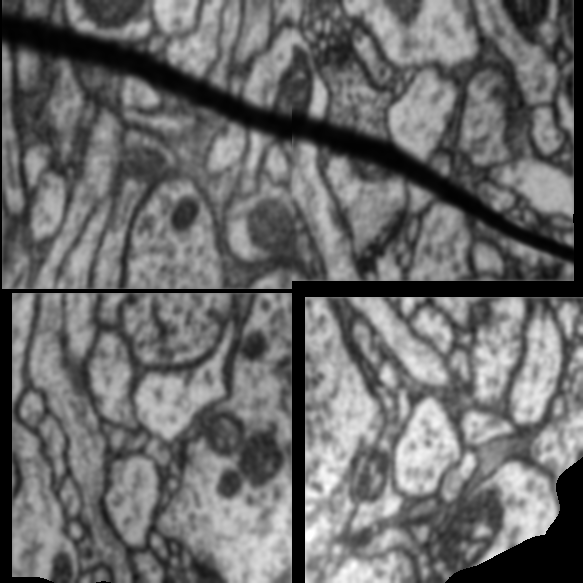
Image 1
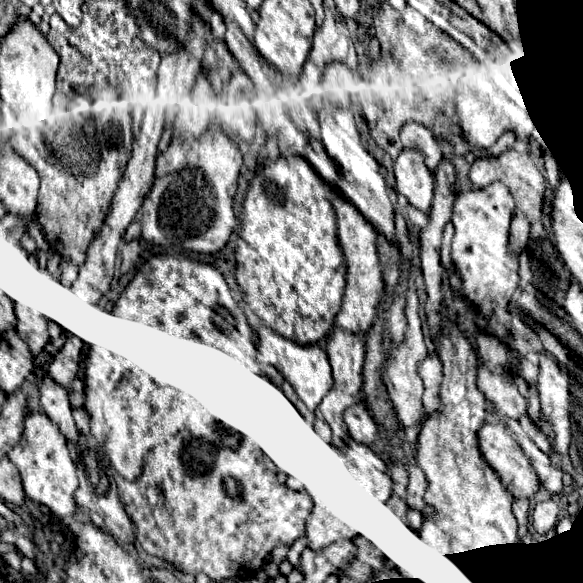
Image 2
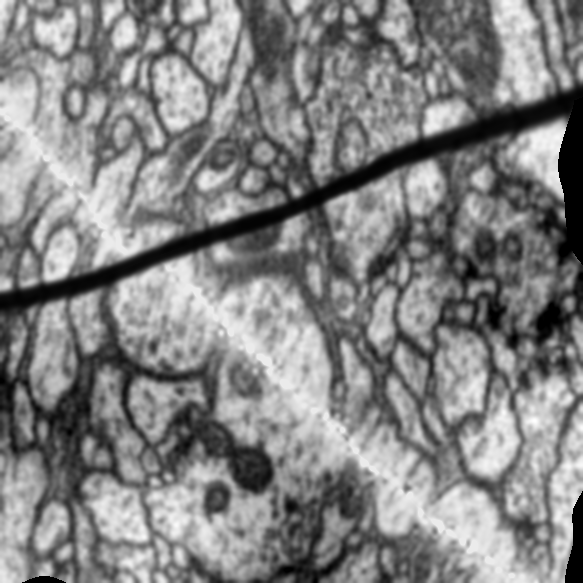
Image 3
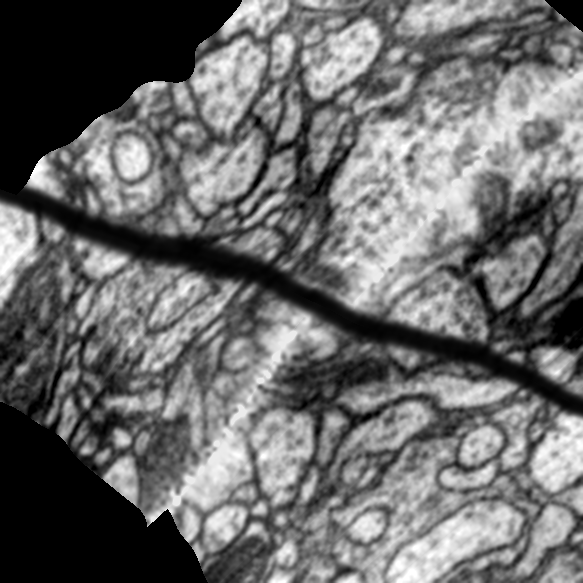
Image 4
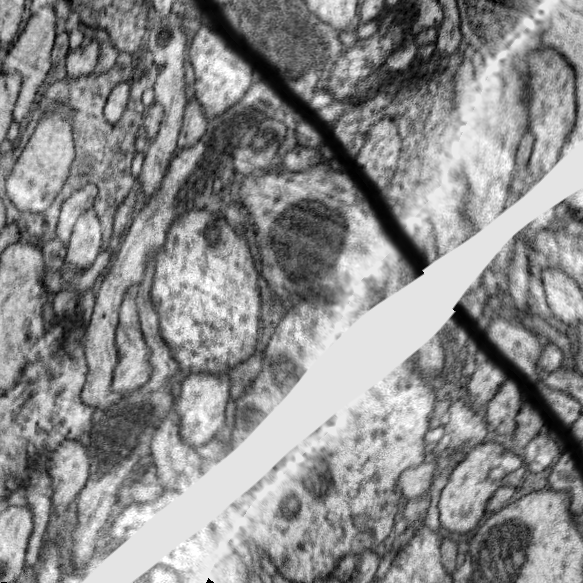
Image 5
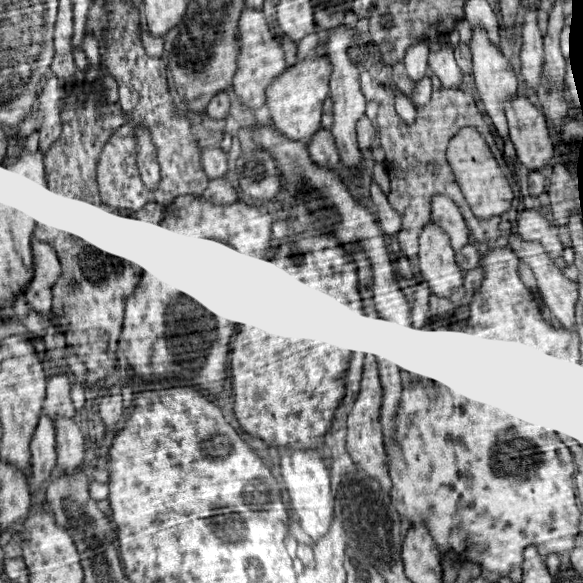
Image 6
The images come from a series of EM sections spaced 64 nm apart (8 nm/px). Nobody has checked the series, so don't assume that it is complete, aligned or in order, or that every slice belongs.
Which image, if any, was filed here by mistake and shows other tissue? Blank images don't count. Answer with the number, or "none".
none

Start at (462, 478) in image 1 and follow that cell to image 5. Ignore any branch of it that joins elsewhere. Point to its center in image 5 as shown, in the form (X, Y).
(513, 479)

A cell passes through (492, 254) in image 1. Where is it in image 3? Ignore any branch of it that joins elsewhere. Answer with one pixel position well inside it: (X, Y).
(484, 312)

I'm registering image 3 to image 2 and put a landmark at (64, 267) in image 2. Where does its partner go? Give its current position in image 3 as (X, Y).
(373, 282)

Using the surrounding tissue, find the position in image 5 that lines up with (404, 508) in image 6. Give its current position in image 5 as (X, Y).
(84, 430)

